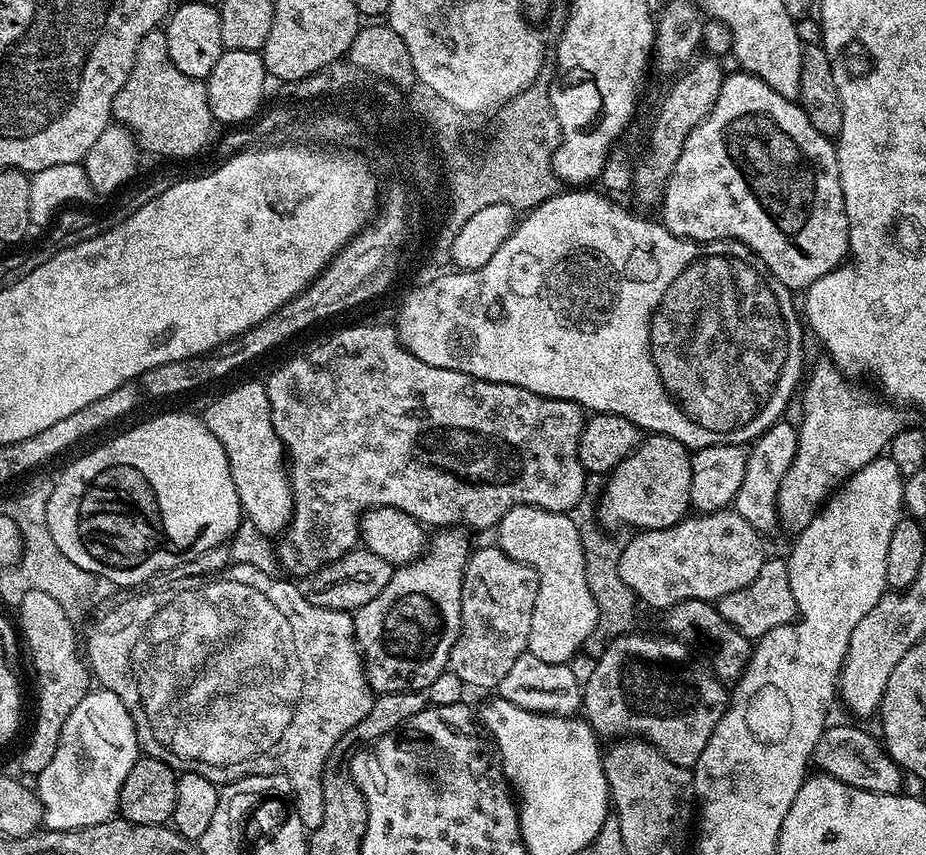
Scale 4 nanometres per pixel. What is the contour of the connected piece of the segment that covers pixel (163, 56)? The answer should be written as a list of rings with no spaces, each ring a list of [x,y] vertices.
[[[157,26],[150,30],[138,42],[138,54],[134,58],[134,66],[118,94],[114,98],[112,114],[117,124],[123,124],[136,138],[141,149],[153,152],[156,156],[196,156],[208,144],[208,135],[212,132],[214,121],[210,102],[208,101],[208,85],[204,80],[194,78],[190,74],[182,74],[178,66],[170,58],[168,33]]]

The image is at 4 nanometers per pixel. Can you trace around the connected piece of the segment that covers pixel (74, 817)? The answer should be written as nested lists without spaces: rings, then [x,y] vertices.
[[[102,687],[89,690],[70,710],[70,718],[62,726],[62,734],[58,738],[58,746],[54,750],[54,758],[50,758],[50,766],[35,777],[34,791],[40,798],[42,824],[50,830],[74,830],[82,826],[94,826],[98,822],[106,822],[117,815],[120,807],[120,791],[122,782],[126,782],[126,774],[134,770],[137,760],[141,759],[140,740],[136,737],[137,721],[130,718],[126,706],[118,698],[118,694],[108,692]]]

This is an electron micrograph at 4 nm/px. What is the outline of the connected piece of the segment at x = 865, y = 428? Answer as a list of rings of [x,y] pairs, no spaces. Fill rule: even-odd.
[[[824,358],[821,359],[821,364],[811,365],[810,371],[806,376],[806,383],[802,388],[802,396],[804,392],[804,417],[798,420],[798,431],[796,437],[798,438],[798,446],[796,447],[796,454],[794,456],[794,462],[790,466],[790,470],[786,470],[786,478],[782,478],[782,486],[778,490],[778,506],[776,507],[776,518],[781,529],[785,528],[786,531],[792,532],[791,534],[800,533],[806,526],[810,526],[810,522],[815,518],[816,513],[824,507],[826,501],[839,489],[840,485],[844,483],[845,480],[849,480],[854,472],[862,470],[862,466],[866,466],[871,462],[871,460],[877,459],[881,455],[880,452],[889,447],[892,443],[892,438],[899,434],[901,430],[909,427],[910,420],[903,407],[893,406],[891,403],[883,402],[884,404],[879,404],[876,400],[871,400],[864,392],[859,392],[858,389],[852,385],[853,381],[849,377],[845,376],[831,360]]]

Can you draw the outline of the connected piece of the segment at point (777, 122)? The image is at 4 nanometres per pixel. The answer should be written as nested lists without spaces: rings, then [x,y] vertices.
[[[736,70],[733,76],[732,73],[725,75],[720,93],[710,114],[686,138],[686,146],[682,146],[682,154],[664,188],[663,208],[662,223],[666,230],[670,230],[670,234],[680,236],[683,240],[705,242],[736,240],[739,244],[746,245],[754,254],[758,254],[758,258],[762,258],[762,262],[766,262],[768,269],[785,286],[793,290],[807,290],[811,284],[818,282],[818,278],[822,278],[845,263],[848,256],[848,219],[846,218],[846,202],[842,198],[835,143],[817,130],[814,122],[810,122],[810,118],[796,100],[788,100],[782,94],[778,94],[778,90],[766,86],[766,82],[762,82],[762,78],[752,76],[743,70]]]

